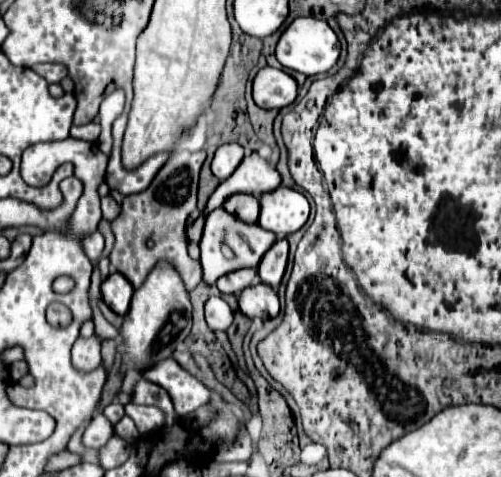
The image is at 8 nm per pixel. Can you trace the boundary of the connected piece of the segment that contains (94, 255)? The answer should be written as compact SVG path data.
M96 229L94 233L88 233L82 239L82 249L84 253L90 257L90 261L96 261L104 249L104 235L100 233L100 229Z

